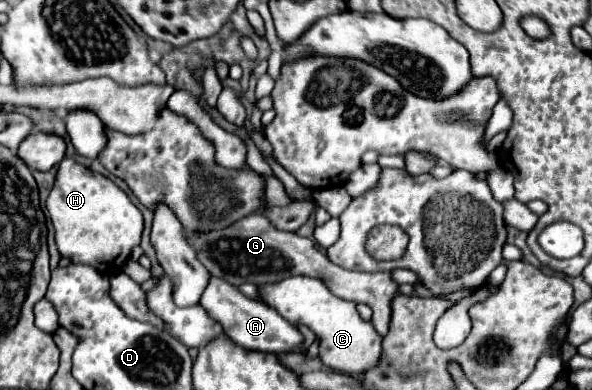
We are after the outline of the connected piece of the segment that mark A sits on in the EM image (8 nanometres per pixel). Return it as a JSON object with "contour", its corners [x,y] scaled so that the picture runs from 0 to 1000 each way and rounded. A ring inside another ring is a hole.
{"contour":[[[355,710],[355,726],[348,731],[348,746],[341,751],[338,777],[348,787],[355,808],[361,808],[368,828],[375,828],[378,859],[412,895],[443,900],[443,905],[486,905],[486,900],[500,900],[514,879],[514,859],[476,808],[470,808],[470,797],[463,797],[446,777],[419,767],[378,715]]]}

